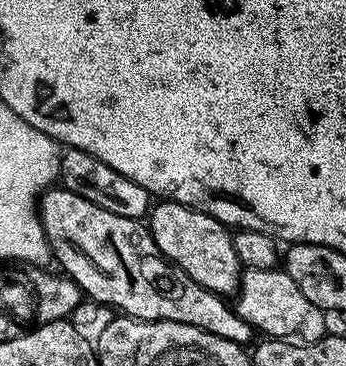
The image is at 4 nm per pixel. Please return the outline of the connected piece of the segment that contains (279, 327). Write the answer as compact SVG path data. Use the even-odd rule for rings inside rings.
M282 267L245 270L232 307L238 312L240 319L244 319L255 331L270 339L311 345L328 333L327 314L320 307L316 307L312 299L304 296L304 291L296 287L296 282Z

